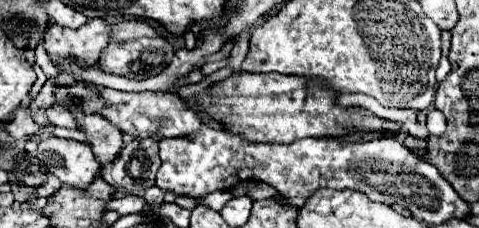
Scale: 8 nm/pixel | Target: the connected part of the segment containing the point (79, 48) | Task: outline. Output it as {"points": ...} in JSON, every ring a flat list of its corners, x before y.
{"points":[[89,19,73,33,61,25,51,25,45,35,45,49,51,61,59,61,61,57,77,57,83,65,91,65,107,47,111,27,113,25,105,19]]}

